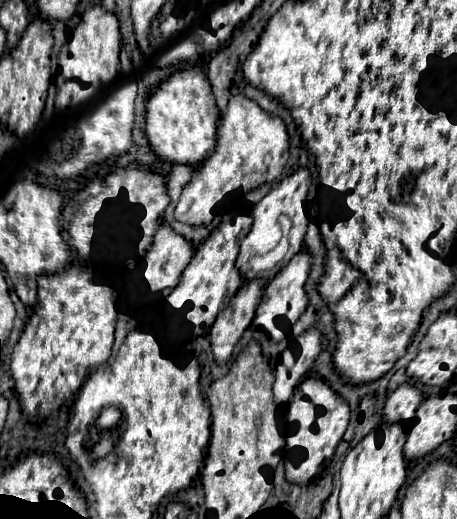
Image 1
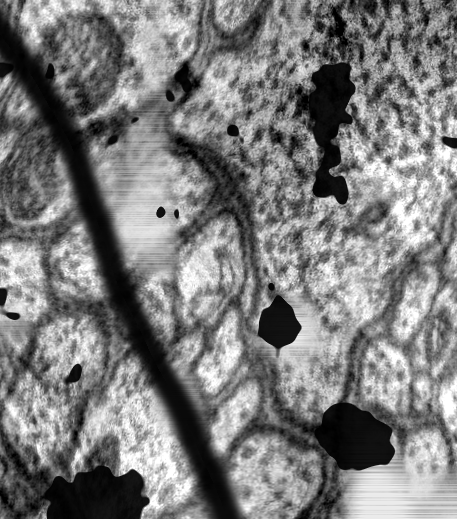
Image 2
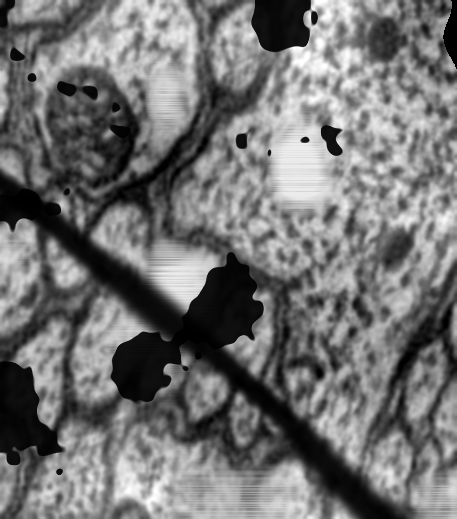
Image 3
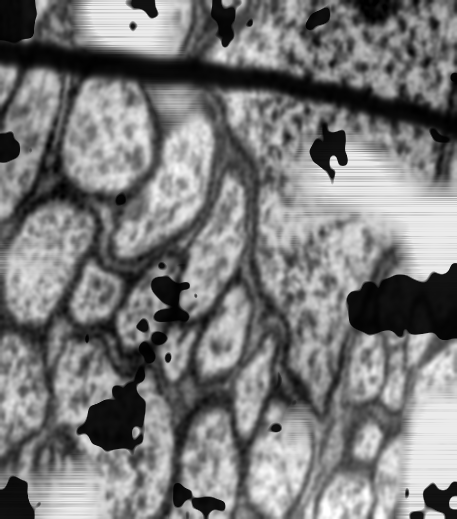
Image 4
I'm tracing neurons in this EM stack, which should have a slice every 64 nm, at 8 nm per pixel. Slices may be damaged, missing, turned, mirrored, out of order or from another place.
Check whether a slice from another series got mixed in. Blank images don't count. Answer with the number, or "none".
none

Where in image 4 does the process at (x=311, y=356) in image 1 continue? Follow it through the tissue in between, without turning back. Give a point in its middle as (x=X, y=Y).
(x=254, y=383)

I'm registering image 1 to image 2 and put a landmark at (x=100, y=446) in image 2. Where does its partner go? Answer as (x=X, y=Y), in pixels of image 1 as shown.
(x=106, y=411)

